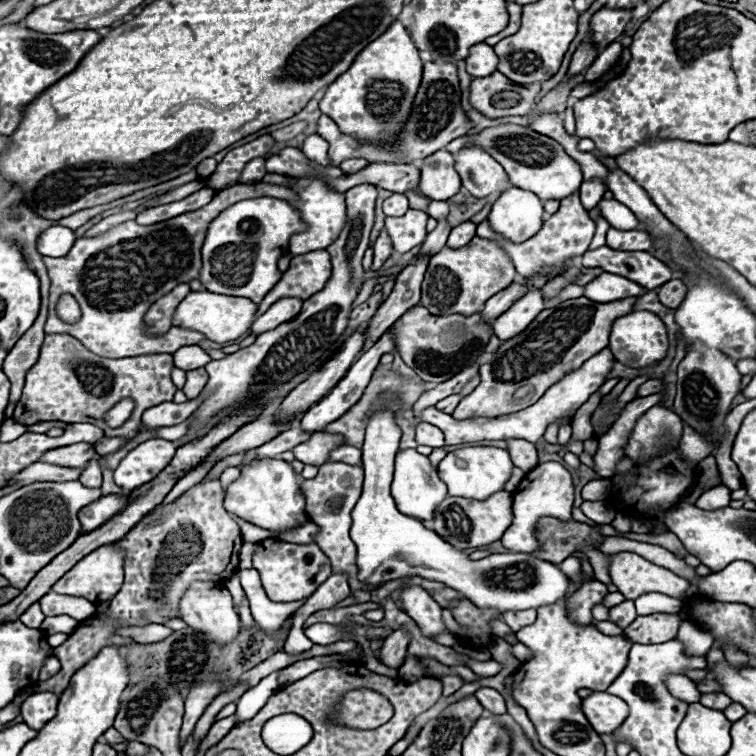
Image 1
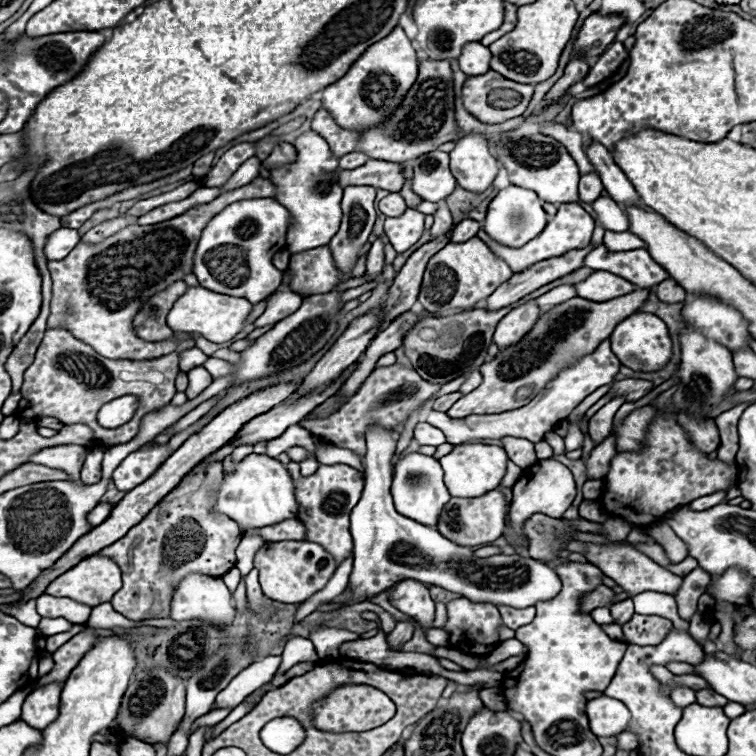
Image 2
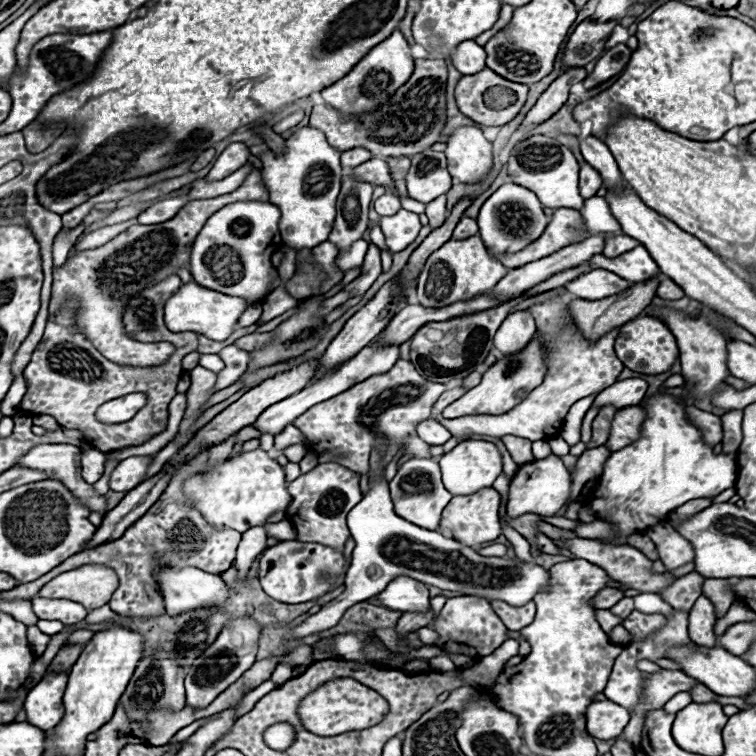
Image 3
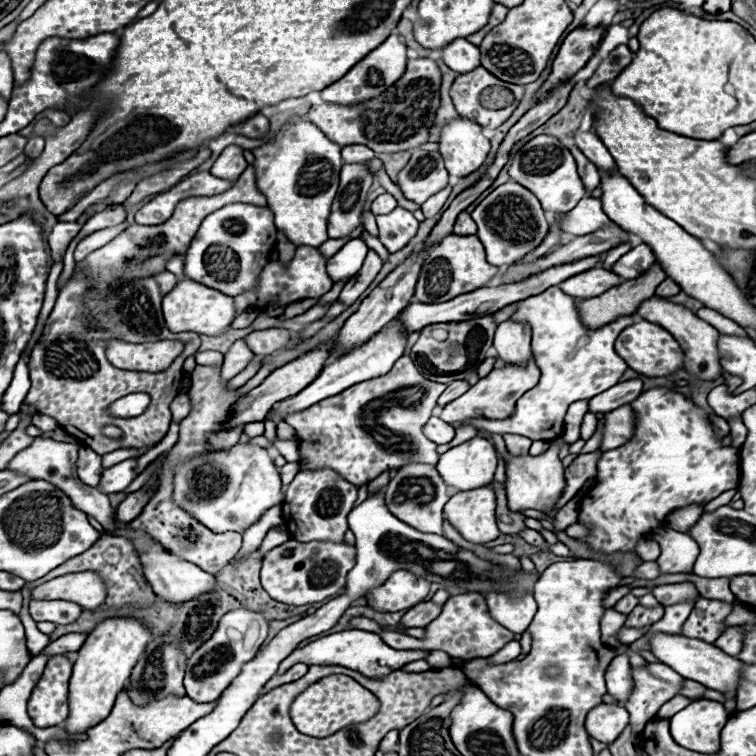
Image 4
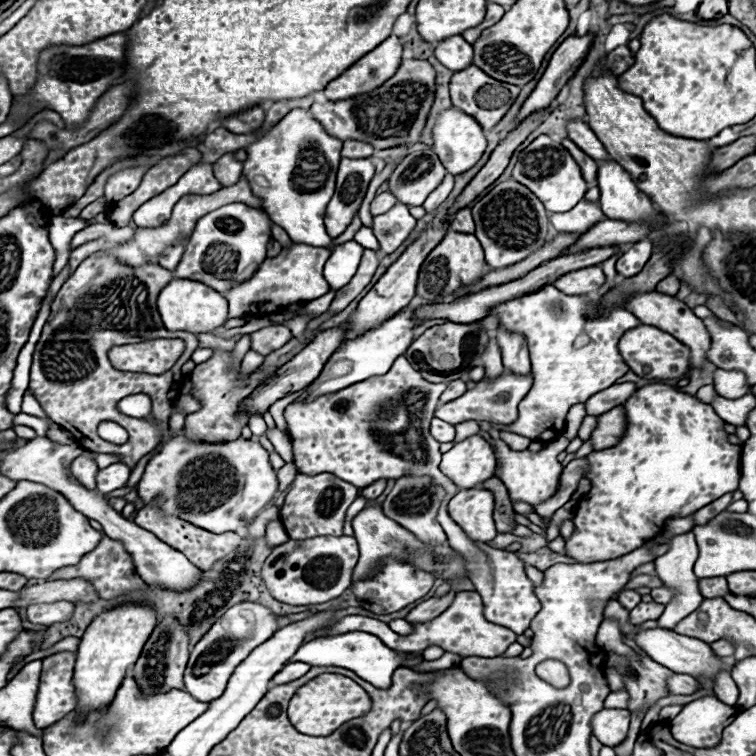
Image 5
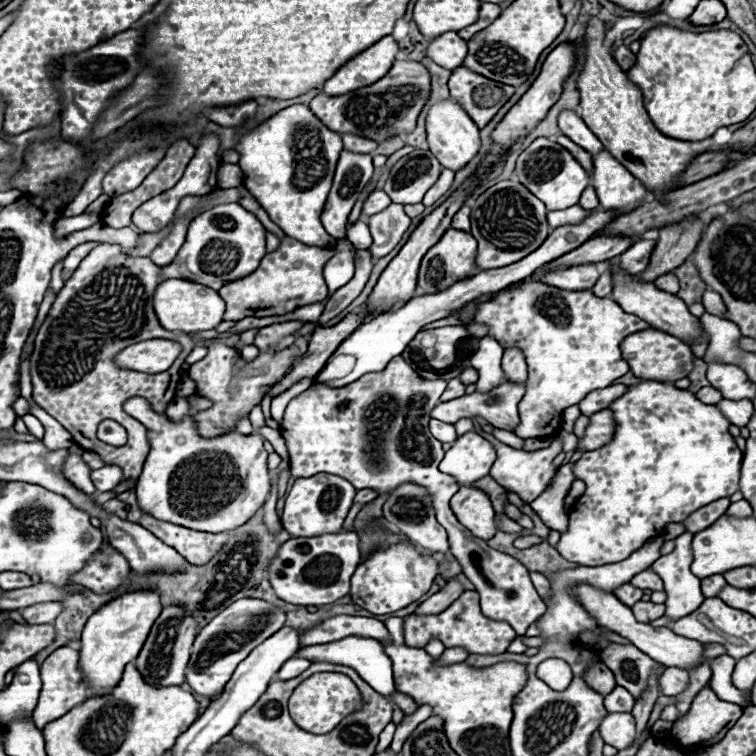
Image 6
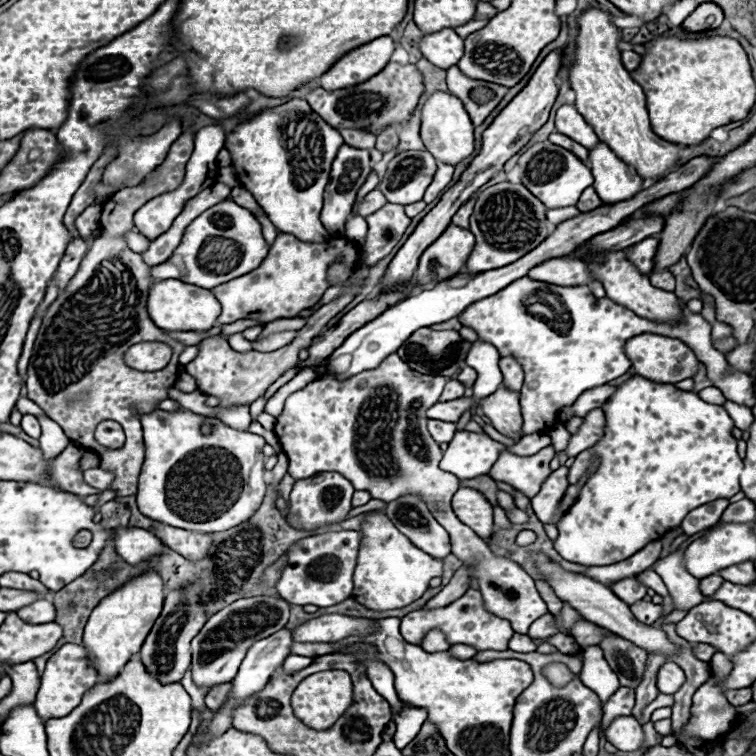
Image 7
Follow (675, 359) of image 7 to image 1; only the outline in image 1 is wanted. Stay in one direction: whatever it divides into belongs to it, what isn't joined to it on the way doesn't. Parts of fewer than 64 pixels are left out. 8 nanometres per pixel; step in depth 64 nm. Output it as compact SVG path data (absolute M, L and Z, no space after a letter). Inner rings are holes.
M638 310L638 312L630 312L628 316L618 318L612 324L612 332L610 332L610 350L616 356L618 362L630 366L630 368L644 368L644 366L652 366L658 364L660 360L666 358L668 354L668 336L666 336L666 326L664 322L646 310Z

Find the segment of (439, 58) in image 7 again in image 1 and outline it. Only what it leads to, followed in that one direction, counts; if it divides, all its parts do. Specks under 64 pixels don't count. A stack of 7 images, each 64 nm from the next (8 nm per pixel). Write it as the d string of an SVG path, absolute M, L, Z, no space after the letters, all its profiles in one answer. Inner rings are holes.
M476 44L476 48L472 48L468 60L464 60L464 62L466 62L466 70L470 76L474 76L474 78L490 76L492 72L496 72L498 56L494 54L492 46Z

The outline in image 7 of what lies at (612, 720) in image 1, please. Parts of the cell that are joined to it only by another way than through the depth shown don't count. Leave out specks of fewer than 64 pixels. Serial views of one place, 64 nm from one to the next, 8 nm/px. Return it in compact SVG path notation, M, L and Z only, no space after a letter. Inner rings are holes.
M620 716L606 728L606 740L622 752L634 752L644 742L644 730L632 716Z

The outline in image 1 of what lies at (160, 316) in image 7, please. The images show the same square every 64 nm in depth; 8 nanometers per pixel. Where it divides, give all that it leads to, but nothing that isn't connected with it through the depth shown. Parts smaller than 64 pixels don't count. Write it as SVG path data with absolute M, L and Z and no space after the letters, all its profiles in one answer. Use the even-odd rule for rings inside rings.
M198 290L198 292L190 292L178 304L178 308L172 316L172 322L174 322L172 326L202 332L212 342L232 342L232 340L240 338L252 326L256 308L258 306L248 298L232 298L226 294L214 294L208 290Z

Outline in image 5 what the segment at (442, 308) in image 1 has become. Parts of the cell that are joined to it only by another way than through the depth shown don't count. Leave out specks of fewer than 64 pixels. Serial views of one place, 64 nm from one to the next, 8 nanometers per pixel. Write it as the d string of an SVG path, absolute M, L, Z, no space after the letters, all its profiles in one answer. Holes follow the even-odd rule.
M448 230L446 236L442 238L442 242L426 256L426 260L420 268L416 296L426 298L426 300L436 300L436 298L450 296L456 288L460 288L464 284L466 286L474 284L478 278L482 278L490 270L492 268L486 266L482 246L480 246L480 242L476 240L474 234L460 234L460 232Z

